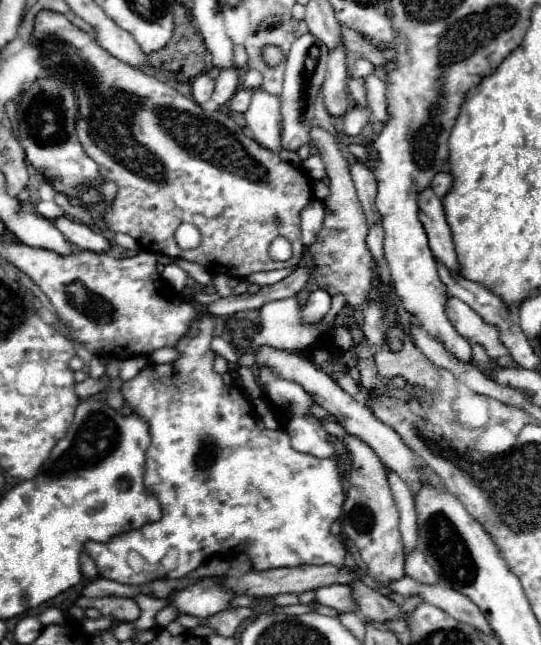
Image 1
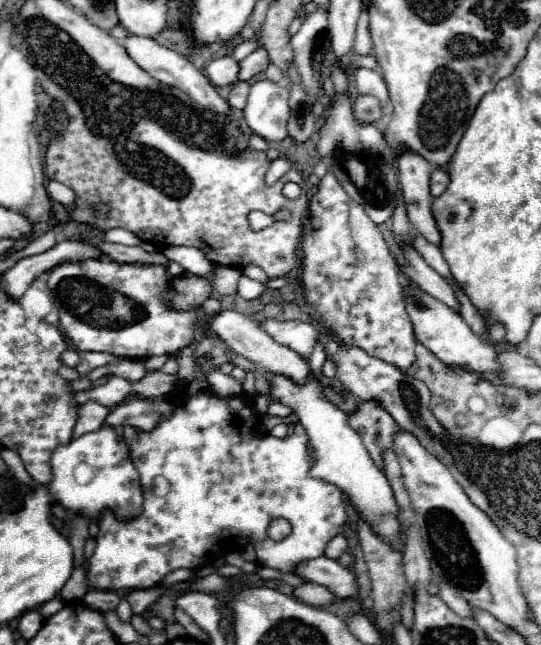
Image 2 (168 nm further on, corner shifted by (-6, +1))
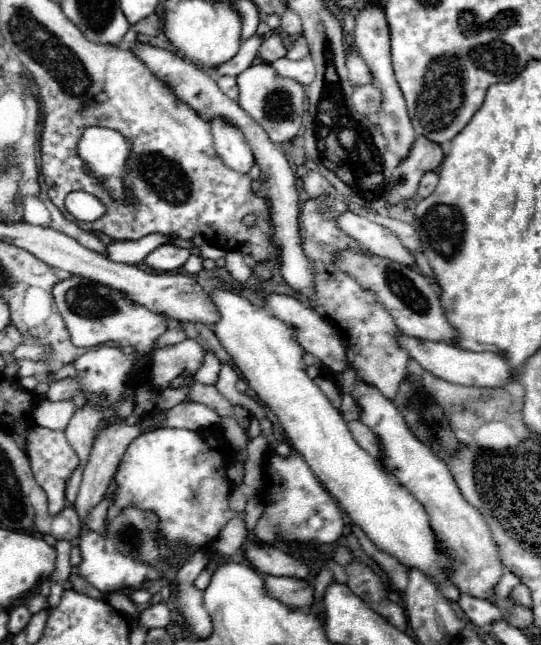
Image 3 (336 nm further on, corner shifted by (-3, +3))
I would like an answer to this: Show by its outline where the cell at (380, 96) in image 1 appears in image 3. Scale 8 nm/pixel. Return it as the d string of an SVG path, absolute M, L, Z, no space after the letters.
M348 48L346 50L346 68L348 68L348 78L354 86L362 86L362 84L370 84L372 76L368 66L364 64L364 60L360 56L356 56L358 52Z

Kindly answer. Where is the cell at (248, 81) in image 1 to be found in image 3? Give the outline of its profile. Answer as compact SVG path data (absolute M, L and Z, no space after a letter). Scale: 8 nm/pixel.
M286 56L276 60L274 64L274 70L280 74L280 76L286 76L286 78L294 78L296 82L308 86L314 76L316 76L316 66L312 64L310 58L302 58L302 60L288 60Z

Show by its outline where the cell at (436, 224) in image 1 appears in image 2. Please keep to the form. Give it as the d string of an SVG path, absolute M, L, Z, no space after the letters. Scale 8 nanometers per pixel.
M405 152L399 156L399 184L401 184L401 190L405 192L405 204L407 204L407 216L409 216L409 222L413 224L415 232L423 234L431 244L439 244L441 242L441 234L439 234L439 228L435 226L435 216L431 214L431 202L433 202L433 196L429 192L429 186L431 186L431 164L421 158L419 154L415 152Z

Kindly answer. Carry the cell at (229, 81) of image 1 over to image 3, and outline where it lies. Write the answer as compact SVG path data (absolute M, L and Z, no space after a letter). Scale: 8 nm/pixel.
M270 34L270 36L266 36L264 44L260 46L258 56L260 56L264 62L268 62L268 64L274 62L276 58L286 56L286 46L282 44L282 36L278 36L278 34Z

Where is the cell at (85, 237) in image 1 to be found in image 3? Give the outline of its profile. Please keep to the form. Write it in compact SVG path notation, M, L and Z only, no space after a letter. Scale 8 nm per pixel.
M166 244L166 246L160 246L156 248L154 252L148 254L146 258L146 264L154 270L178 270L184 266L184 262L188 260L192 252L188 248L178 248L178 246L172 246L172 244Z

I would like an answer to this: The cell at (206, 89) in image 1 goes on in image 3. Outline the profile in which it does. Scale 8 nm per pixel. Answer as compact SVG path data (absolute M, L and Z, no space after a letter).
M254 34L252 38L244 40L242 46L240 46L240 50L238 50L238 54L236 54L230 62L224 62L224 64L220 64L220 66L216 68L218 74L222 74L222 76L224 76L224 74L228 74L228 76L238 76L238 74L244 72L246 68L250 68L252 62L254 62L254 58L258 56L258 48L260 48L262 40L264 40L264 36L260 36L260 34Z

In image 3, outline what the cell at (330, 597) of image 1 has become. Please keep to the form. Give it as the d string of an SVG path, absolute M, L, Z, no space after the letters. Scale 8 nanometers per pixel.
M264 576L264 588L268 596L288 604L290 608L306 608L314 602L314 588L306 580L282 578L282 576Z

